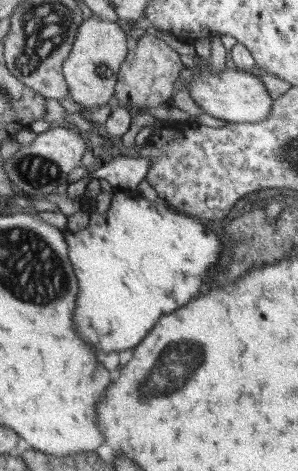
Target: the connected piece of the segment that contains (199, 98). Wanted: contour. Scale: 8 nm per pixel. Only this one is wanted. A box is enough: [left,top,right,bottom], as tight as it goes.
[179,66,275,123]

